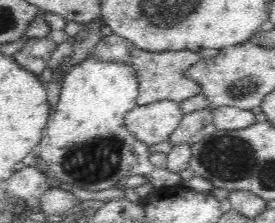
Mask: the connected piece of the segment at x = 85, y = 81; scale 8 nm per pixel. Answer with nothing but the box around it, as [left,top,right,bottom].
[37,52,181,192]

